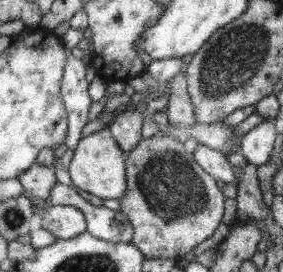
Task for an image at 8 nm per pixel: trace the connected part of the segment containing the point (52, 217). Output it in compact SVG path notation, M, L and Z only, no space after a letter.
M49 205L39 212L39 216L42 228L57 239L70 239L86 232L84 213L75 206Z

